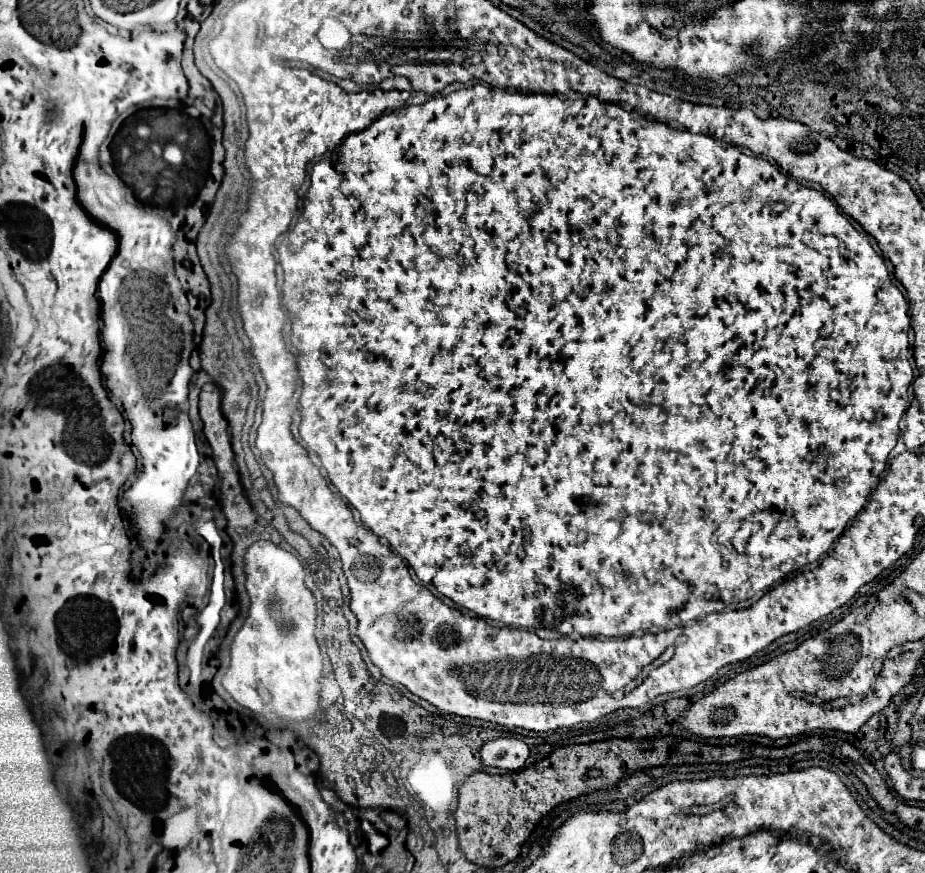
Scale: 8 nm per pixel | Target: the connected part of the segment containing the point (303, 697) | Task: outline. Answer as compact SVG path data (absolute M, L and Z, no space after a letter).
M260 540L246 550L246 590L250 594L250 614L236 634L230 648L230 668L222 680L224 688L232 698L258 712L266 718L290 718L306 720L320 710L320 676L322 676L322 654L314 636L316 624L316 602L312 592L304 586L304 568L296 556L282 550L280 546Z

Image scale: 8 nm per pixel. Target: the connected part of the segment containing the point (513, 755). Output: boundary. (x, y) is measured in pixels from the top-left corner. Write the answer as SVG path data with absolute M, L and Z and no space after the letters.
M496 738L482 746L480 750L484 766L496 768L520 768L530 756L530 748L520 738Z

